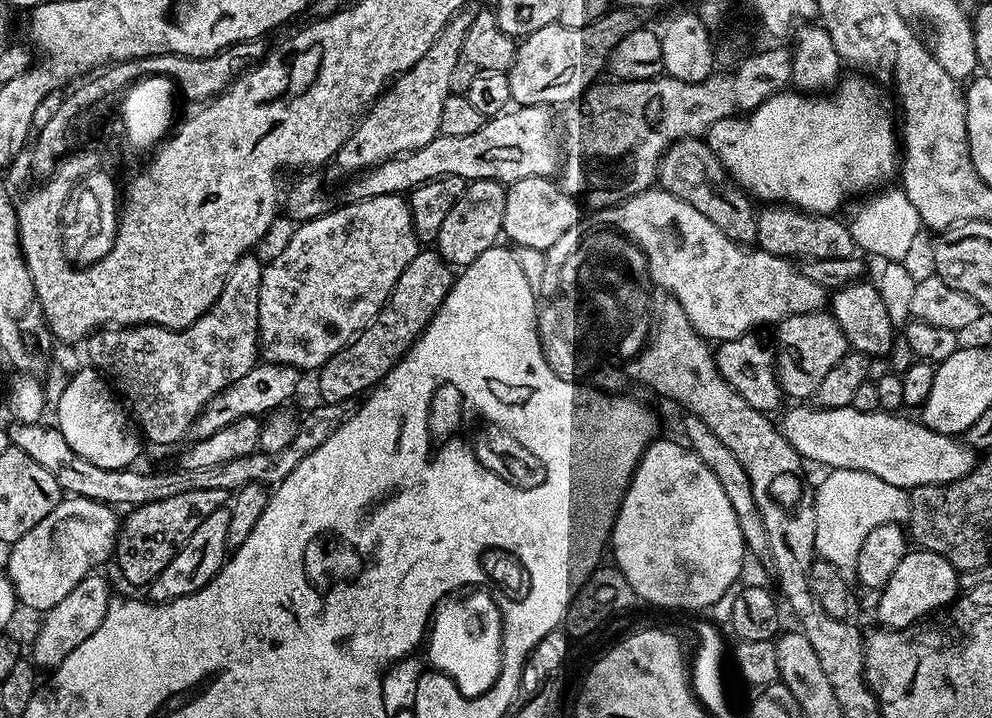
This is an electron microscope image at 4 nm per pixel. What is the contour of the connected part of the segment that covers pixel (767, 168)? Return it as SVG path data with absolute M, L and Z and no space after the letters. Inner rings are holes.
M856 76L849 80L841 79L831 94L805 94L799 90L780 92L753 108L743 118L733 118L728 128L722 128L720 136L722 140L716 140L714 144L720 144L720 152L728 152L724 169L741 188L751 193L757 201L768 200L764 202L791 206L801 212L836 214L847 196L856 198L871 193L877 186L888 182L883 180L891 176L893 179L898 172L897 125L892 125L888 108L876 93L875 86Z

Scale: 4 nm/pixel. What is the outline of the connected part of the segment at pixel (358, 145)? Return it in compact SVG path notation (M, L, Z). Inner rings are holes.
M461 10L452 17L430 50L426 50L426 54L422 54L422 58L418 58L410 70L391 81L372 107L361 116L356 129L336 152L335 163L340 163L351 174L359 174L390 158L426 146L426 142L440 135L442 105L451 93L450 76L472 20L473 13L468 10Z

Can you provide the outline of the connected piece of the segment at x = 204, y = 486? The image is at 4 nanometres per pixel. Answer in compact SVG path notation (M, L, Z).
M317 403L317 408L312 408L308 413L303 413L300 421L298 434L294 434L288 445L283 450L276 453L255 451L246 454L246 458L234 458L231 462L222 462L218 466L206 466L203 470L179 470L180 472L156 472L151 476L148 472L135 472L135 467L127 468L103 468L94 466L94 462L86 462L82 454L74 454L70 450L70 442L62 438L59 428L49 426L43 428L43 423L21 424L17 422L9 423L6 431L11 447L22 450L38 462L38 466L44 467L49 474L54 474L58 482L61 493L70 496L81 496L97 500L103 504L121 506L135 506L138 504L149 504L162 498L172 498L174 494L182 494L186 490L222 490L229 494L240 491L242 486L247 484L262 484L265 486L275 486L306 458L306 454L314 454L334 430L344 423L345 419L352 415L354 408L351 403L346 404L326 404Z

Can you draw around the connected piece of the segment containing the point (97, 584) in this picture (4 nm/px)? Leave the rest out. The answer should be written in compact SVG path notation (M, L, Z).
M100 574L82 578L82 582L78 582L78 586L74 586L74 590L70 590L70 594L58 602L58 606L43 613L41 620L44 621L36 632L36 641L30 653L37 669L55 670L59 664L66 662L68 655L78 650L78 646L82 646L82 642L86 642L86 638L90 638L90 634L94 634L94 630L98 630L98 626L102 626L102 618L106 618L108 601L113 599L114 592L108 589L106 577L96 575Z

